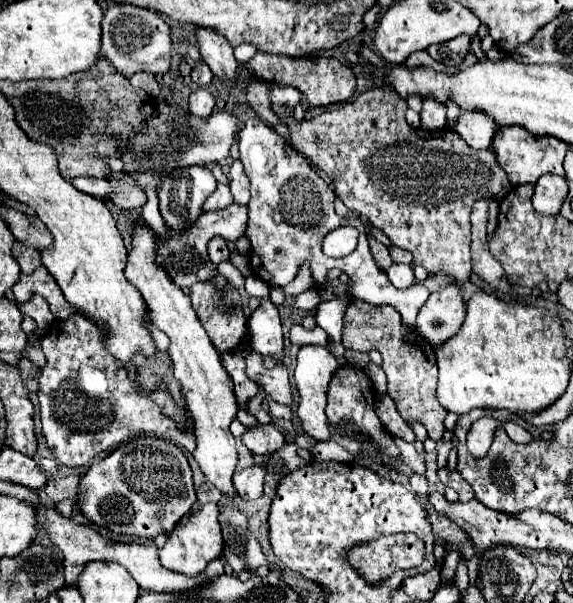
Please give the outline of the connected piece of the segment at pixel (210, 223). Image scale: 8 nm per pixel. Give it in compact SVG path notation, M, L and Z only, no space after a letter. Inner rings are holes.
M236 202L230 204L224 210L218 210L218 212L204 212L190 230L186 230L186 232L170 232L168 244L166 246L158 246L158 260L166 268L166 272L174 280L174 284L178 284L180 288L192 286L196 282L204 282L208 278L212 278L218 288L224 288L226 286L226 278L222 278L216 272L216 268L212 266L212 262L208 258L208 252L206 252L206 244L210 242L210 238L214 234L220 234L220 236L226 236L226 238L244 236L246 222L248 222L248 208L242 206L242 204L236 204Z

